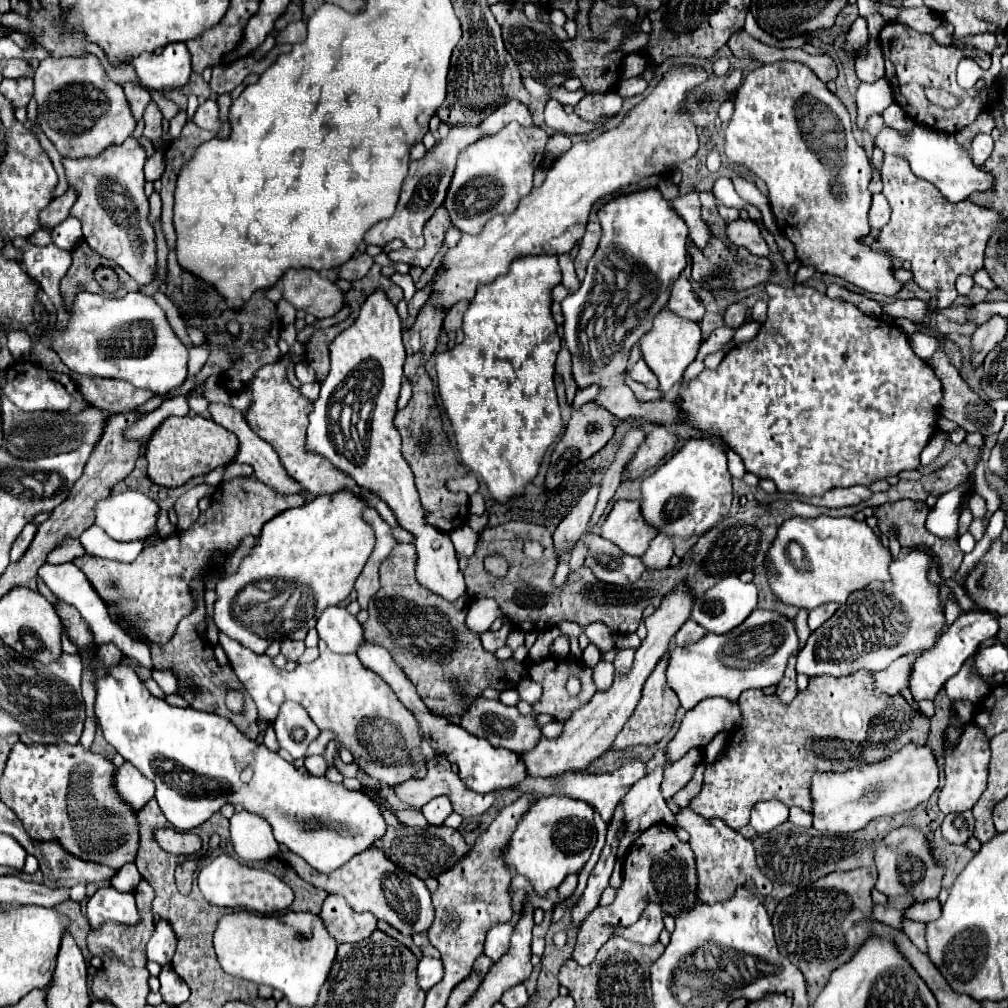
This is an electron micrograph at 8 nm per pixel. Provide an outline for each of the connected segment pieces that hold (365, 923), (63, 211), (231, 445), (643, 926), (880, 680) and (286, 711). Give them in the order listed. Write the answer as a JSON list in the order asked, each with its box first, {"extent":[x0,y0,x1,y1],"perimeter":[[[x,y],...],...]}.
[{"extent":[320,894,378,942],"perimeter":[[[336,894],[326,898],[320,910],[320,918],[338,942],[366,940],[366,936],[372,936],[372,932],[378,930],[378,918],[374,914],[354,912],[352,908],[348,908],[346,898]]]},{"extent":[40,188,76,228],"perimeter":[[[68,188],[66,194],[62,194],[60,198],[56,198],[48,208],[44,208],[44,212],[40,214],[40,222],[44,228],[54,228],[58,226],[62,220],[68,218],[70,208],[74,206],[76,200],[76,190]]]},{"extent":[144,416,238,486],"perimeter":[[[170,416],[162,422],[146,444],[144,458],[148,460],[148,478],[158,486],[182,486],[190,478],[208,474],[216,466],[228,464],[238,450],[238,440],[232,432],[216,424],[214,420],[206,420],[202,416]]]},{"extent":[612,904,662,946],"perimeter":[[[658,904],[646,906],[642,918],[626,928],[612,928],[612,936],[622,936],[640,946],[652,946],[658,942],[658,934],[662,932],[662,910]]]},{"extent":[874,654,918,694],"perimeter":[[[908,654],[892,662],[886,670],[874,672],[874,694],[900,694],[910,684],[910,668],[918,654]]]},{"extent":[272,702,318,760],"perimeter":[[[284,702],[272,726],[276,730],[280,748],[288,750],[294,760],[304,758],[308,744],[318,736],[316,724],[296,702]]]}]

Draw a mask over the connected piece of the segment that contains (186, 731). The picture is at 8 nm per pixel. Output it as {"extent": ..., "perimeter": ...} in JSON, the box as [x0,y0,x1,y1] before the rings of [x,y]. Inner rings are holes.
{"extent":[94,660,386,872],"perimeter":[[[94,660],[94,668],[96,668],[94,712],[104,730],[104,738],[126,762],[134,764],[146,778],[154,780],[160,810],[174,828],[182,832],[192,830],[202,822],[206,822],[214,812],[218,812],[222,804],[226,802],[242,804],[244,810],[266,818],[268,824],[272,826],[274,838],[288,850],[302,856],[310,866],[314,866],[320,872],[332,872],[340,868],[352,856],[370,848],[386,832],[386,822],[368,794],[346,790],[342,784],[330,784],[324,776],[316,778],[306,768],[294,768],[294,764],[286,762],[276,752],[268,750],[264,744],[248,740],[226,718],[192,708],[176,708],[166,704],[162,698],[152,696],[146,690],[144,682],[128,666],[118,664],[108,672],[102,672]],[[248,764],[254,766],[254,774],[252,780],[244,784],[240,780],[240,772]]]}

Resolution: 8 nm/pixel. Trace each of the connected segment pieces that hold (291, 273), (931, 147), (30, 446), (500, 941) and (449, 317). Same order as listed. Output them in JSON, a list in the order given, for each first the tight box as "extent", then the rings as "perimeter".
[{"extent":[280,268,342,318],"perimeter":[[[290,268],[280,278],[282,298],[296,310],[304,310],[316,318],[334,316],[342,308],[342,290],[316,270]]]},{"extent":[874,124,994,204],"perimeter":[[[914,124],[914,128],[910,132],[898,132],[890,126],[884,126],[880,130],[880,134],[876,136],[874,144],[884,154],[896,154],[896,156],[906,158],[918,178],[932,182],[954,204],[966,200],[970,196],[970,192],[988,190],[994,182],[994,178],[988,172],[982,172],[980,168],[976,168],[972,164],[970,154],[964,152],[964,148],[960,148],[956,144],[954,136],[946,134],[946,132],[938,132],[932,128],[920,126],[920,124]]]},{"extent":[1,398,108,460],"perimeter":[[[1,398],[2,420],[4,420],[4,448],[18,458],[38,460],[60,452],[76,450],[80,444],[96,444],[108,412],[88,408],[82,414],[56,414],[56,412],[22,412],[8,398]]]},{"extent":[484,922,514,960],"perimeter":[[[502,922],[502,924],[496,924],[494,928],[490,928],[486,934],[484,954],[492,960],[500,960],[502,954],[506,954],[510,950],[512,932],[514,932],[514,924],[510,924],[510,922]]]},{"extent":[444,300,470,330],"perimeter":[[[460,300],[456,302],[448,312],[446,312],[446,318],[444,318],[444,330],[458,330],[462,326],[462,316],[466,312],[470,302],[466,300]]]}]

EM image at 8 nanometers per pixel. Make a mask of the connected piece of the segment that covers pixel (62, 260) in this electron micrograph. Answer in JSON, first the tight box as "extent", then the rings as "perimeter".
{"extent":[13,238,70,333],"perimeter":[[[17,238],[13,243],[22,244],[22,264],[26,266],[26,274],[32,276],[40,288],[50,296],[56,308],[56,326],[63,333],[68,322],[69,315],[64,308],[62,296],[58,292],[58,282],[64,278],[64,274],[70,268],[70,252],[58,248],[56,244],[48,246],[36,246],[25,239]]]}

